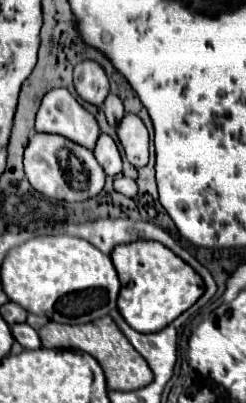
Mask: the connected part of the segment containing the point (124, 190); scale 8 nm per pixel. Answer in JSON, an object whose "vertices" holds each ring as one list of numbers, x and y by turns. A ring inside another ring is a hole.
{"vertices":[[125,176,117,178,113,186,115,186,115,190,117,190,117,192,121,192,121,194,125,194,125,196,131,196,131,198,139,192,137,182,135,182,135,180,131,180,131,178,125,178]]}

